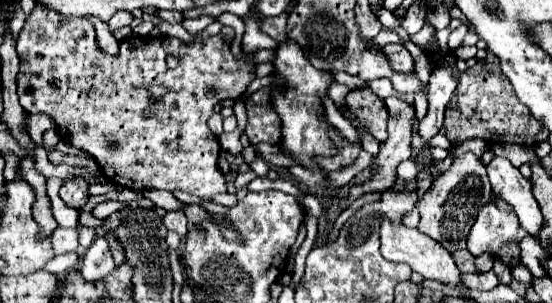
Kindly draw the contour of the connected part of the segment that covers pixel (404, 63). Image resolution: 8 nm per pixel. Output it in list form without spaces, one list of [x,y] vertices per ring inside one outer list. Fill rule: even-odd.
[[[400,43],[398,45],[386,45],[386,47],[382,47],[382,51],[390,57],[390,63],[396,71],[406,73],[406,71],[414,69],[414,57],[410,55],[410,51],[404,45],[400,45]]]

